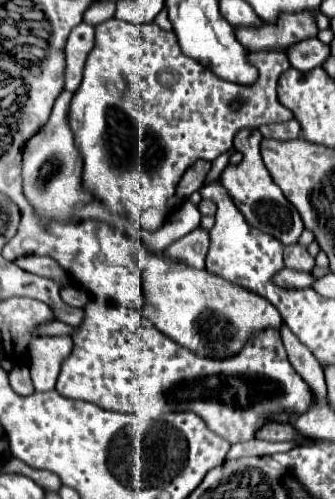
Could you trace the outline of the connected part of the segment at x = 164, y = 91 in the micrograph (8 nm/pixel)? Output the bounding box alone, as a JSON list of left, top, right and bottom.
[67,18,293,230]

